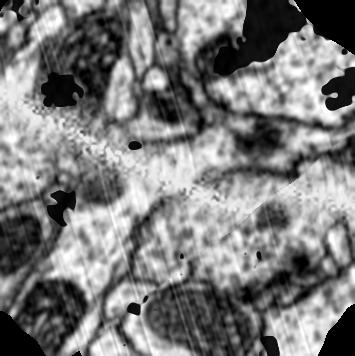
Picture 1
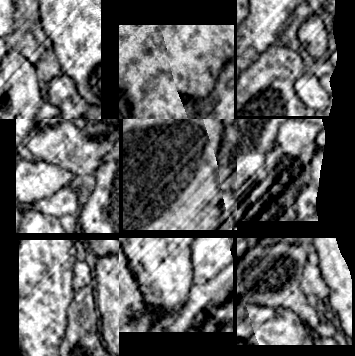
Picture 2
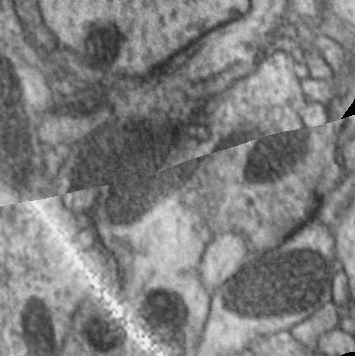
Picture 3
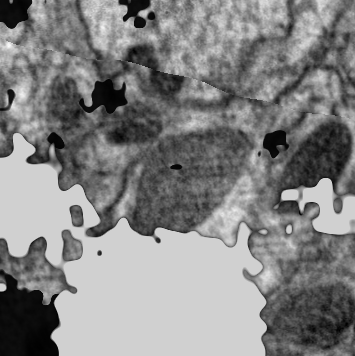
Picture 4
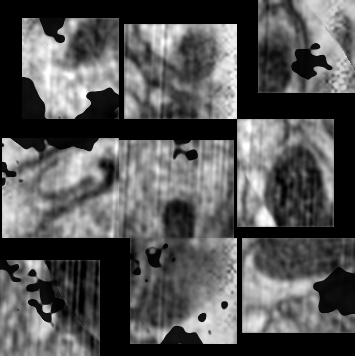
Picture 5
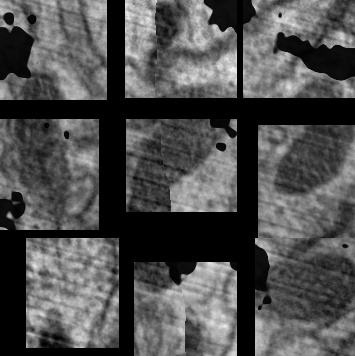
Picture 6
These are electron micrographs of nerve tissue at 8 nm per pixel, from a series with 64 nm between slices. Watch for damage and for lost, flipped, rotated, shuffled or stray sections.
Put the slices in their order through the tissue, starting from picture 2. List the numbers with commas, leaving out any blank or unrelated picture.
2, 4, 6, 3, 5, 1

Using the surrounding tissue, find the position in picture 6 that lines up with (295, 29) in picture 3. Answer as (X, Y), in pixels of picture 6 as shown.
(354, 5)

